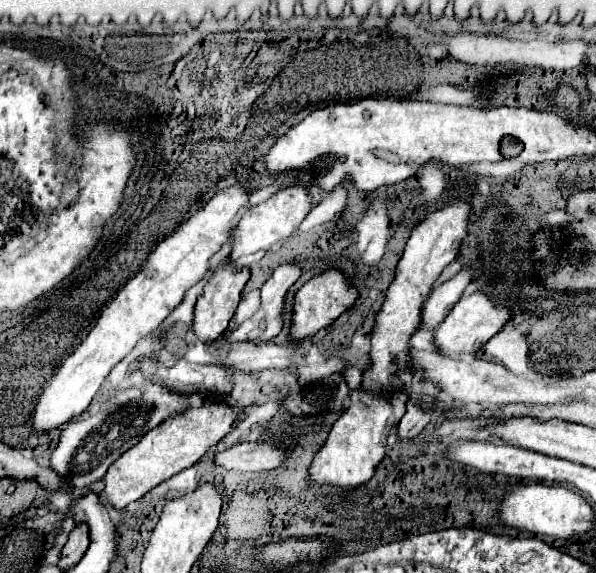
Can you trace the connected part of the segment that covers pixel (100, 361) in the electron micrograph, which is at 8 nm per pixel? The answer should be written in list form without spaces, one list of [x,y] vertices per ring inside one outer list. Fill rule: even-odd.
[[[244,184],[230,186],[218,192],[190,220],[180,224],[172,236],[164,238],[156,246],[156,250],[148,256],[146,266],[132,280],[128,280],[128,284],[104,308],[92,332],[72,352],[72,356],[66,358],[40,394],[32,416],[34,432],[54,430],[86,412],[112,366],[120,362],[144,334],[156,330],[158,324],[180,304],[184,292],[204,276],[210,256],[216,254],[230,238],[232,222],[242,206],[248,206],[248,192]]]

